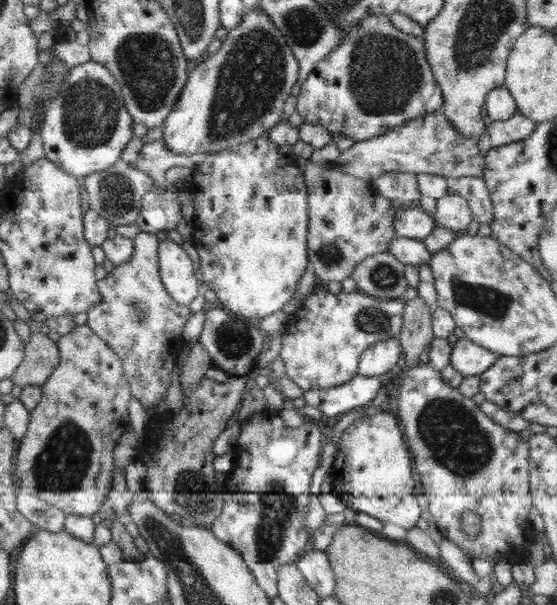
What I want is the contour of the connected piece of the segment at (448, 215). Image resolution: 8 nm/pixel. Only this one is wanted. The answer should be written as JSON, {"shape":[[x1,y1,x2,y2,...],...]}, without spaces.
{"shape":[[448,193,436,199,432,217,436,226,450,229,454,232,463,232,468,223,474,219,468,202,464,197]]}

